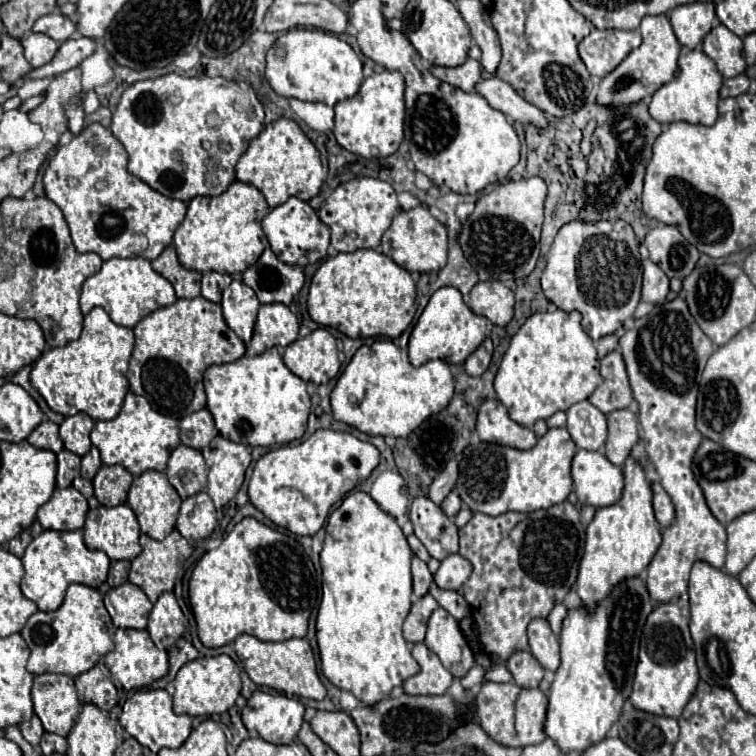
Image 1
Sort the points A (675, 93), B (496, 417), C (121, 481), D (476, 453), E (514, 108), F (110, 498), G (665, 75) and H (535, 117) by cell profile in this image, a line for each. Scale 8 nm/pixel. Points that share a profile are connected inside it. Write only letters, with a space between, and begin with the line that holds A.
A
B
C F
D
E H
G

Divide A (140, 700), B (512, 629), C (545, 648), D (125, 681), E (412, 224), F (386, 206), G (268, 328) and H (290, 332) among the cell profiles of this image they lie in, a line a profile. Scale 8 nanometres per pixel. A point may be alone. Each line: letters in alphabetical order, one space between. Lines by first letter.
A
B
C
D
E
F
G H

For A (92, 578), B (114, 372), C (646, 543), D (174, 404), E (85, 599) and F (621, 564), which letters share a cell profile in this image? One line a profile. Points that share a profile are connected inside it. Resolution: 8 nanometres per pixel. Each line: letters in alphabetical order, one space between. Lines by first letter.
A
B
C F
D
E

